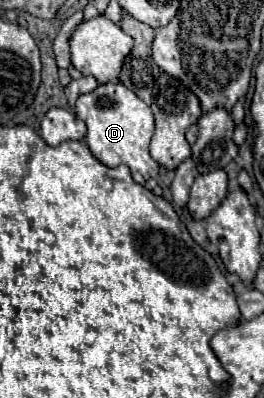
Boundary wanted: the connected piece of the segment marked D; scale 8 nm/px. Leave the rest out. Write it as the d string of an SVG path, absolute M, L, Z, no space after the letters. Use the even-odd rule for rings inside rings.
M105 83L87 95L79 95L75 113L87 123L87 145L91 153L107 167L129 165L137 183L147 183L159 175L159 165L149 155L149 143L153 135L153 113L131 89L121 83Z

